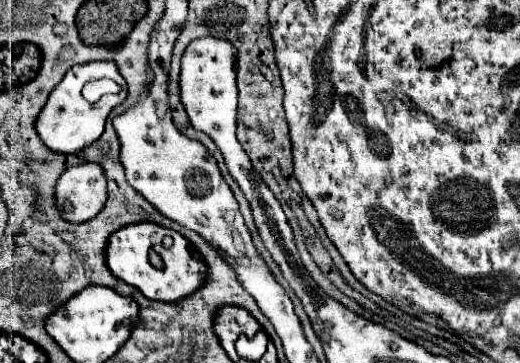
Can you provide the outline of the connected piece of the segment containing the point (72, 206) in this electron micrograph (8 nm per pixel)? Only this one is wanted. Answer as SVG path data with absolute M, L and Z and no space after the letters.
M82 163L66 169L56 183L56 205L72 223L84 223L108 201L108 181L104 169L96 163Z

